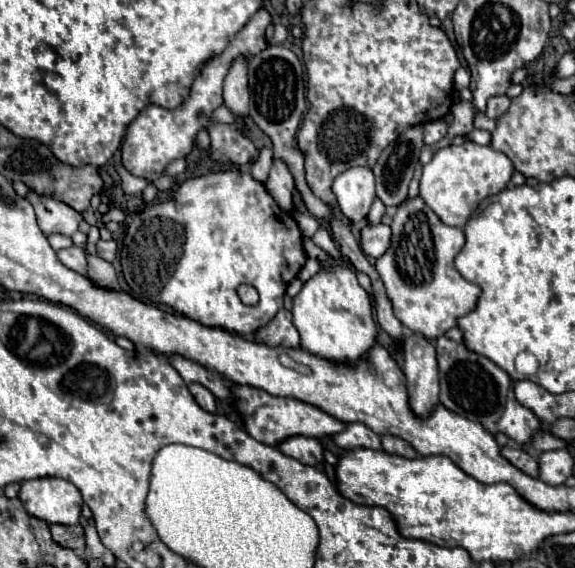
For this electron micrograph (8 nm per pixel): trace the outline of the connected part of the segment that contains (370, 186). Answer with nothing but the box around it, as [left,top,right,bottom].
[333,167,375,221]

